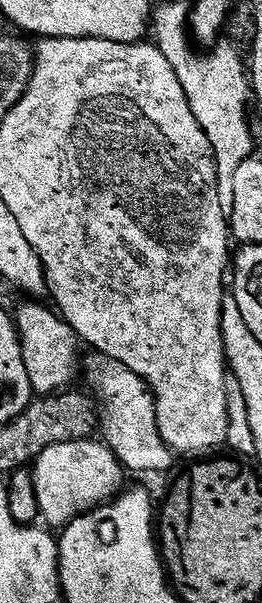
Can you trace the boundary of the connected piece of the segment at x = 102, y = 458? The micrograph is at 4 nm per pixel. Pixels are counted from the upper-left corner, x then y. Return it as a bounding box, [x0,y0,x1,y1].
[31,438,123,526]

